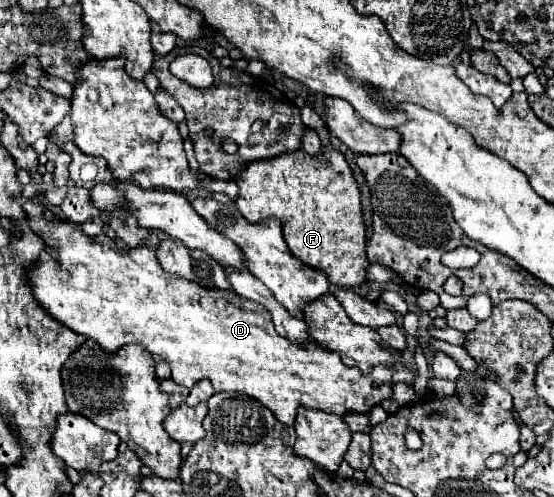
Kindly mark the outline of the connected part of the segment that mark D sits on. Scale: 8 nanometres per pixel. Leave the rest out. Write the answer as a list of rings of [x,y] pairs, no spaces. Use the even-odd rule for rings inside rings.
[[[34,200],[25,201],[23,208],[33,220],[30,227],[35,233],[42,235],[47,231],[59,240],[70,237],[70,240],[56,244],[58,248],[56,264],[52,256],[42,252],[40,262],[28,270],[30,286],[36,300],[56,320],[72,328],[76,334],[96,340],[106,352],[116,352],[122,344],[128,342],[140,342],[150,354],[160,356],[164,362],[168,362],[172,370],[172,380],[176,384],[192,388],[196,382],[206,378],[214,384],[216,392],[218,390],[240,392],[258,400],[286,426],[294,424],[298,406],[322,410],[342,418],[350,412],[368,414],[374,406],[380,406],[382,400],[392,398],[394,368],[374,366],[366,374],[360,368],[346,366],[340,360],[340,356],[330,350],[318,346],[302,348],[274,330],[270,312],[266,312],[262,304],[250,304],[250,300],[242,300],[240,296],[234,296],[234,292],[230,290],[216,290],[216,288],[208,290],[190,280],[182,280],[180,276],[162,272],[156,252],[152,248],[140,246],[122,252],[116,250],[112,240],[106,236],[90,238],[76,225],[56,222],[55,217],[49,215],[45,207]],[[42,215],[47,220],[45,230],[41,228],[41,223],[35,221]]]

